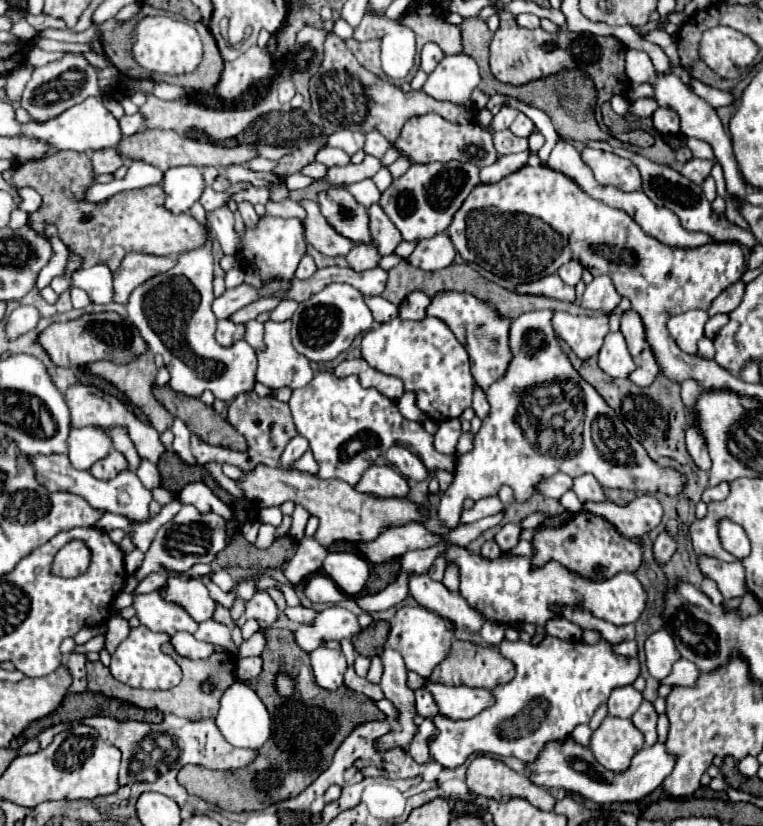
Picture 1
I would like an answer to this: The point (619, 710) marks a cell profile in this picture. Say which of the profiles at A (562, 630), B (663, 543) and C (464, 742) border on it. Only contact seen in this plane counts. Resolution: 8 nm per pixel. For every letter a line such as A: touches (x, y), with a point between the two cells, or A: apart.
A: apart
B: apart
C: touches (615, 688)

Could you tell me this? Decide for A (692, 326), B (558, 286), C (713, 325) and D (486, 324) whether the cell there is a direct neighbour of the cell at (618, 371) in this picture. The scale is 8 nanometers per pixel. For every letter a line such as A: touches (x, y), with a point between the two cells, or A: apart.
A: apart
B: apart
C: apart
D: apart

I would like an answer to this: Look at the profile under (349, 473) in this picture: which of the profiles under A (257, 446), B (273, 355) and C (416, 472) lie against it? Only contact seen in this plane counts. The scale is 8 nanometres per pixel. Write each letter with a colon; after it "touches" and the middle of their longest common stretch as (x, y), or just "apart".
A: touches (292, 417)
B: touches (307, 383)
C: touches (411, 452)

